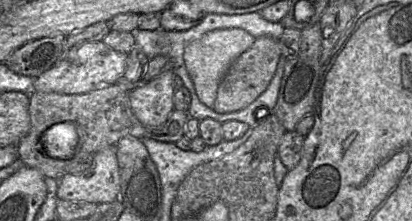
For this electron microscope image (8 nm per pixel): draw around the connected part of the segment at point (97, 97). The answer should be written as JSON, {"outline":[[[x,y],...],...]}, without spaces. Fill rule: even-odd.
{"outline":[[[116,83],[81,94],[33,92],[30,94],[29,115],[29,131],[17,144],[19,159],[26,166],[35,168],[45,177],[55,180],[60,180],[68,173],[68,168],[74,166],[81,159],[104,147],[116,145],[122,137],[127,135],[139,139],[151,138],[175,143],[183,136],[185,124],[189,119],[187,111],[174,109],[162,126],[146,127],[140,123],[130,107],[129,91]],[[62,122],[75,123],[79,133],[79,142],[75,153],[70,160],[65,161],[55,160],[48,156],[41,142],[42,135],[48,128]]]}

